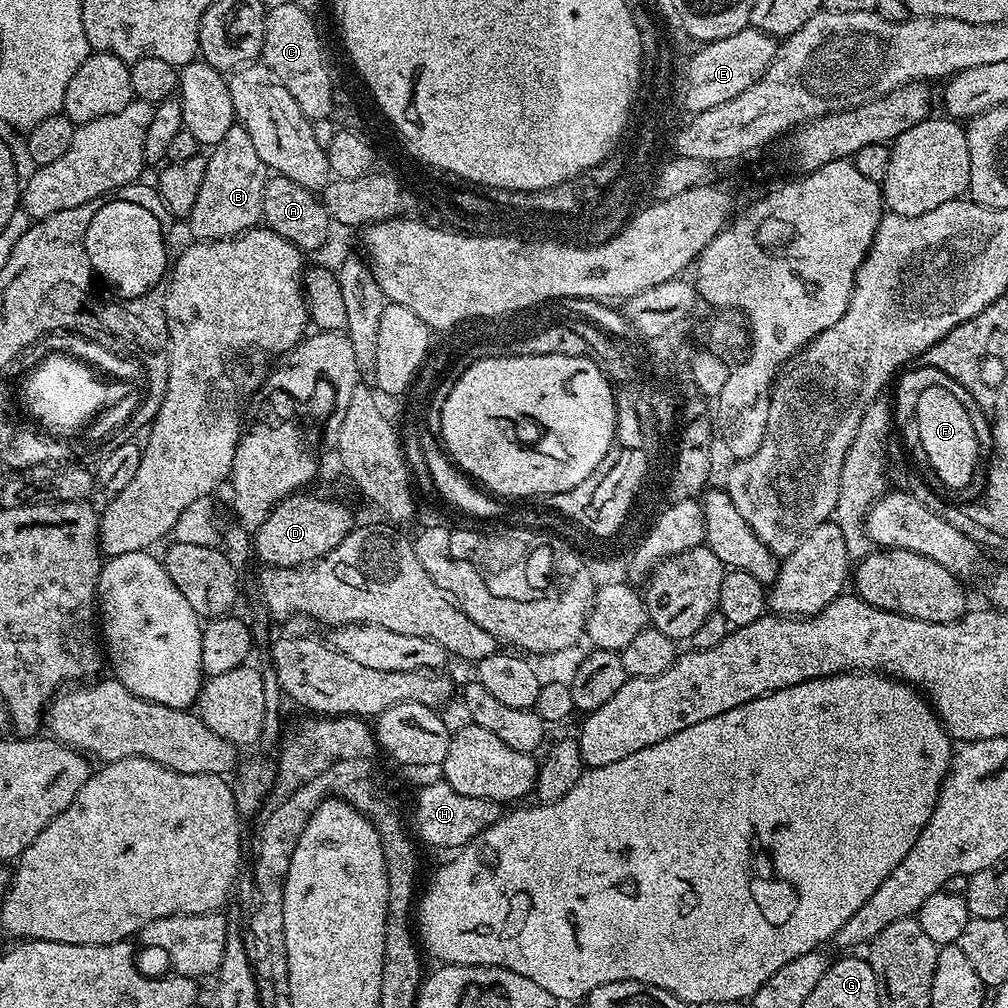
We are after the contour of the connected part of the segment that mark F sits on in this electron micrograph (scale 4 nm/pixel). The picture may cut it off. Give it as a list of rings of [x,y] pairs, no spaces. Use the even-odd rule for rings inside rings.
[[[930,386],[922,390],[916,399],[918,438],[922,438],[922,450],[926,450],[927,467],[948,488],[964,488],[976,476],[980,464],[982,437],[974,430],[970,414],[953,389]]]

